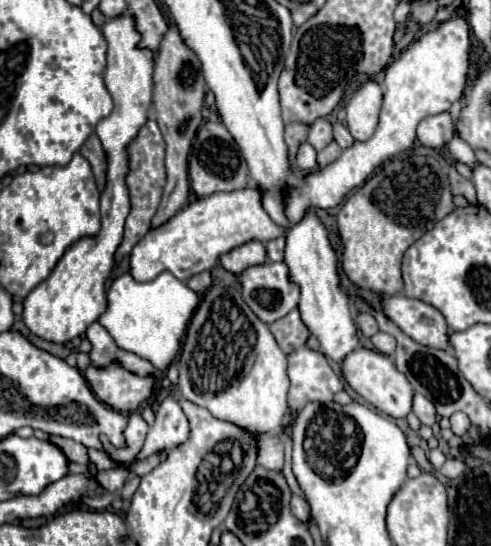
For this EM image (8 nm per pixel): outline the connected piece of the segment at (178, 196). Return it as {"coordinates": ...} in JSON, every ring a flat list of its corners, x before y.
{"coordinates":[[169,27,169,31,163,35,163,41,159,45,159,55,155,61,155,91,153,91,153,105,157,115,157,125,163,133,163,139,167,143,167,155,165,155,165,167,167,167,167,183,163,189,161,205,151,221,151,227,157,229,163,223,167,223,187,201,189,197,189,179,187,179,187,157,191,149,191,141,197,133,197,127,201,125,201,109,205,99,205,77,201,73,201,61,185,45,179,31,175,27]]}

